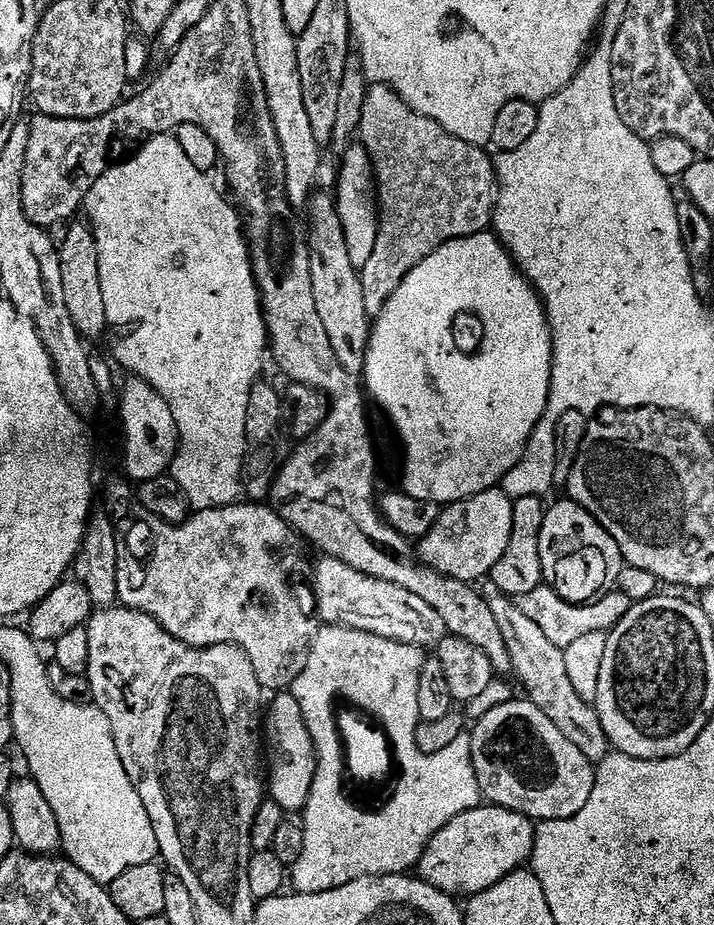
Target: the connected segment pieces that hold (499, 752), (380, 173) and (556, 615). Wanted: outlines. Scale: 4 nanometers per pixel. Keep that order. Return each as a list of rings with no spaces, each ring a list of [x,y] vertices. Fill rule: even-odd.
[[[513,698],[502,706],[494,706],[494,710],[479,717],[473,724],[476,725],[470,728],[472,773],[476,776],[481,797],[489,805],[508,808],[533,822],[565,820],[586,806],[592,785],[596,783],[593,761],[584,757],[582,750],[578,750],[578,746],[574,746],[574,742],[570,742],[566,734],[562,734],[562,730],[558,730],[558,726],[554,726],[554,722],[550,722],[550,718],[546,718],[546,714],[542,714],[542,710],[538,710],[531,700]]]
[[[372,84],[367,89],[358,140],[372,160],[374,196],[378,201],[376,241],[364,268],[362,264],[360,282],[364,285],[365,301],[383,302],[404,281],[404,276],[434,250],[451,240],[485,231],[491,225],[492,210],[496,207],[496,172],[493,157],[483,147],[454,138],[433,120],[413,111],[386,84]]]
[[[541,586],[530,594],[519,597],[518,605],[522,614],[526,614],[526,618],[530,618],[530,622],[534,622],[534,626],[538,626],[538,630],[542,630],[542,634],[546,634],[546,638],[550,638],[552,644],[566,650],[570,644],[577,645],[586,634],[607,633],[612,625],[617,624],[628,613],[630,601],[618,590],[608,590],[589,603],[571,604],[556,595],[551,588]]]

